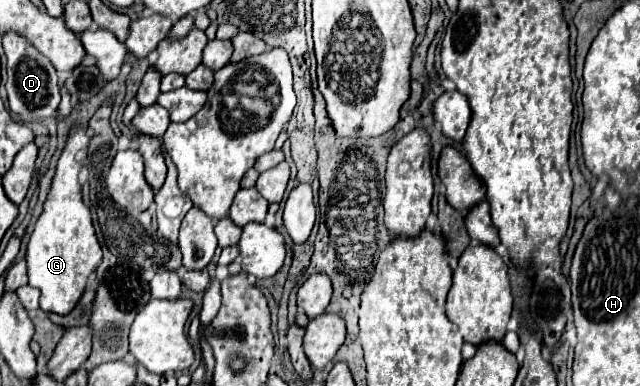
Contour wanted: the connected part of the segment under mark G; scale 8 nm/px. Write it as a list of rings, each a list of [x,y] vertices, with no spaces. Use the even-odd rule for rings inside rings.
[[[75,127],[57,163],[57,173],[53,179],[51,193],[45,201],[45,209],[27,245],[29,285],[41,291],[39,307],[45,313],[57,313],[57,315],[71,313],[87,287],[87,277],[101,263],[101,245],[95,237],[91,213],[81,199],[81,185],[77,181],[81,165],[75,161],[75,155],[81,149],[85,149],[85,145],[89,145],[87,131]]]

